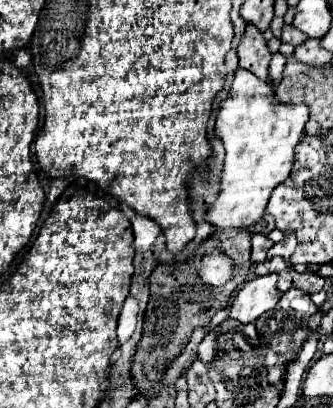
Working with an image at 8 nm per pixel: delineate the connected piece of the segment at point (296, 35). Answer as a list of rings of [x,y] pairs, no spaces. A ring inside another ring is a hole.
[[[285,26],[285,28],[283,28],[283,38],[281,38],[281,42],[287,42],[287,44],[297,46],[297,44],[303,44],[305,38],[307,38],[307,36],[301,34],[301,30],[297,30],[295,26]]]

